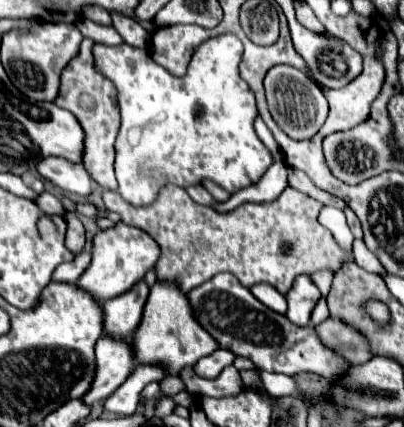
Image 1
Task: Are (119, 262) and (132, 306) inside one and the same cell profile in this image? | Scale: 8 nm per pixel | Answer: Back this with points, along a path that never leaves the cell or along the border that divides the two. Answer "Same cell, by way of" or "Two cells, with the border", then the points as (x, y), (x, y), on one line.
Two cells, with the border (101, 303), (109, 299), (119, 297), (119, 295), (124, 295), (125, 293), (128, 293), (140, 280), (144, 280)

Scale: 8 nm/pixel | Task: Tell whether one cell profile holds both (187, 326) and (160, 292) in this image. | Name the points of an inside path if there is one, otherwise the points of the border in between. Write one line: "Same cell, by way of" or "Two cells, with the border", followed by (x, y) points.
Same cell, by way of (176, 309)

